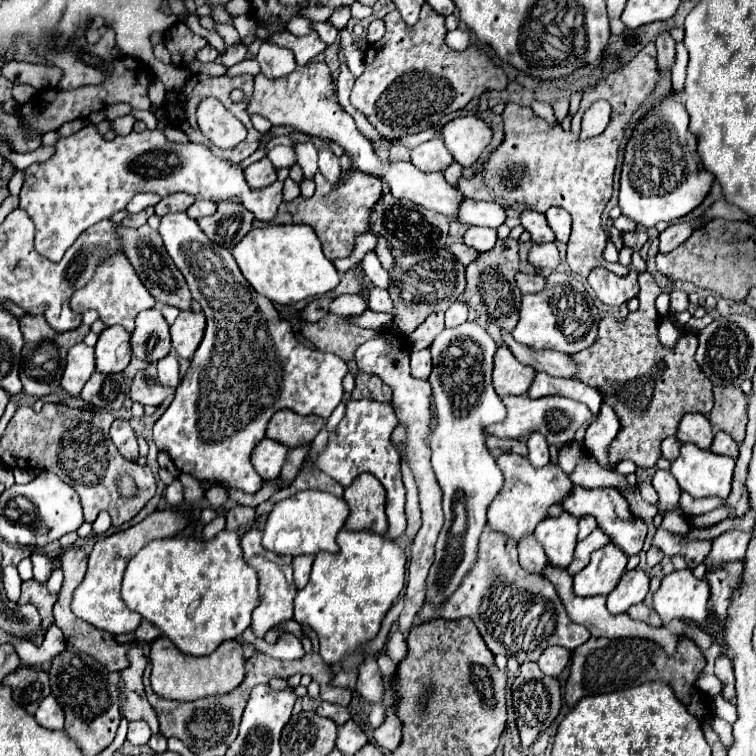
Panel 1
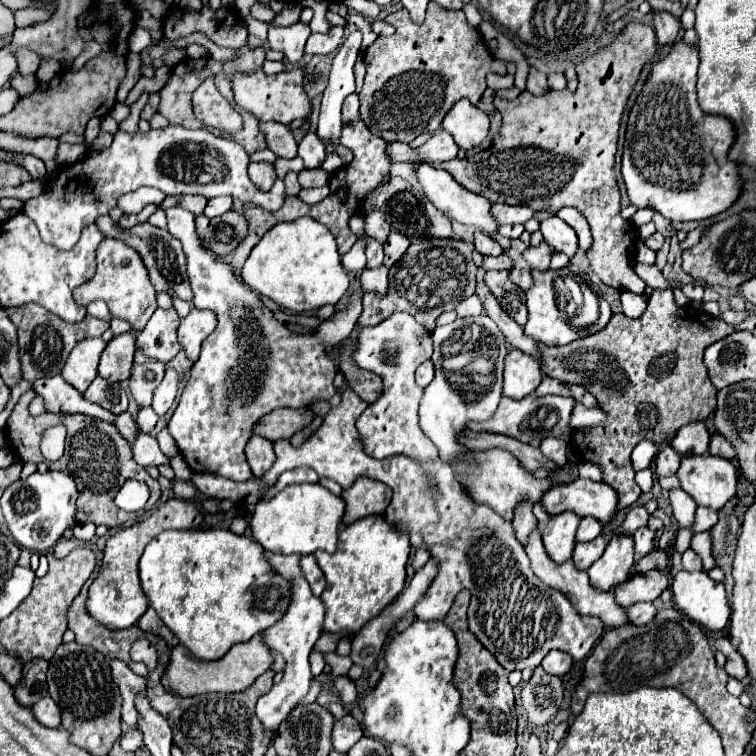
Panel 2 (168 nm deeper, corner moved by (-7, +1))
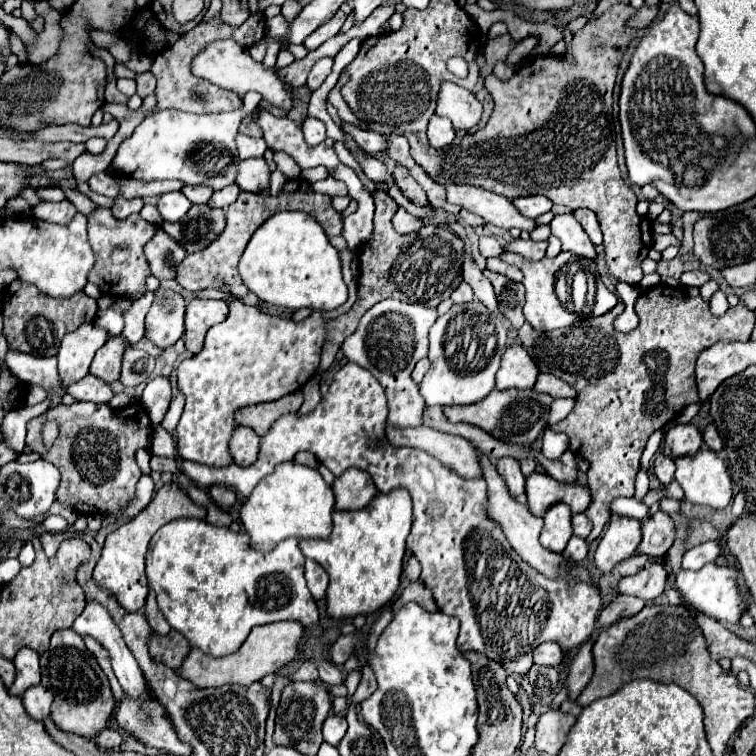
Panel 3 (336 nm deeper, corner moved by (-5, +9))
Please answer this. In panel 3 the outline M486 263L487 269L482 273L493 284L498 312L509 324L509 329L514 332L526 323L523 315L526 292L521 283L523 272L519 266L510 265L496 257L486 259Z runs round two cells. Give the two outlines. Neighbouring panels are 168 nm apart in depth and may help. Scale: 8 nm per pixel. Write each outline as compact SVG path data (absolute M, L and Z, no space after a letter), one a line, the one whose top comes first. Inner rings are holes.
M496 257L486 259L486 263L486 267L490 269L490 271L508 277L511 281L521 282L521 280L523 280L523 272L520 271L519 266L510 265L510 263Z
M485 269L483 275L493 284L495 297L498 303L498 312L509 324L511 331L516 331L526 323L523 315L525 306L525 289L521 282L511 281L499 273Z

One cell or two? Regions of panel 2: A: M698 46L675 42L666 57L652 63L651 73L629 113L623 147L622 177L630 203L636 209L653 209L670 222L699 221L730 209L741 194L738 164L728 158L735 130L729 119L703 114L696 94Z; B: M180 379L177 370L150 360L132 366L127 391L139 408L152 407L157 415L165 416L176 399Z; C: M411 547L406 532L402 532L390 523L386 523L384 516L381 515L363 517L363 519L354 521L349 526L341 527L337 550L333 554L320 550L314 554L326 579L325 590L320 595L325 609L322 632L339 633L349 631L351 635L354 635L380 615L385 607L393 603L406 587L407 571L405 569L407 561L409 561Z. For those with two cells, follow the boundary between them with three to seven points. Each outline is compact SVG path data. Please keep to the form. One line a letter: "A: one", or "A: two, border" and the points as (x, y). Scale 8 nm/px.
A: one
B: two, border (166, 368), (153, 393), (151, 406)
C: one

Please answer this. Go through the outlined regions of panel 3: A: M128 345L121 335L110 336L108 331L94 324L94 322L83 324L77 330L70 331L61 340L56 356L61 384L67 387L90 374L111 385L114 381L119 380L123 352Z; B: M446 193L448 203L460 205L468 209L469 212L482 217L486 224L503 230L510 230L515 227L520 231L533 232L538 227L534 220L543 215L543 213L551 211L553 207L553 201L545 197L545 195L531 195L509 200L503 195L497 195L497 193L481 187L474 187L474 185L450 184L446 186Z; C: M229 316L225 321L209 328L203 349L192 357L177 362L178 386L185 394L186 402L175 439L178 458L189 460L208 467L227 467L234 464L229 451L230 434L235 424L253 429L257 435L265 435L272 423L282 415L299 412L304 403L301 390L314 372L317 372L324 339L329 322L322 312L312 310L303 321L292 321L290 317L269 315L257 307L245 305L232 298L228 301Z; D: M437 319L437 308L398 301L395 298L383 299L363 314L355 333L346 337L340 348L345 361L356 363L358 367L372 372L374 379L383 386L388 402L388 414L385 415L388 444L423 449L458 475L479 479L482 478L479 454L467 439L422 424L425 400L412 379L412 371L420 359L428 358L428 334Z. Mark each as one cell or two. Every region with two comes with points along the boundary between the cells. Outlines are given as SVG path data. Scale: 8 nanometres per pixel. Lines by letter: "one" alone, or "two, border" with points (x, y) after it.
A: two, border (110, 336), (94, 353), (92, 361), (88, 366), (89, 373)
B: two, border (512, 200), (519, 211), (533, 220)
C: two, border (299, 390), (273, 400), (241, 406), (233, 414), (236, 423)
D: two, border (386, 424), (395, 426), (421, 424)

